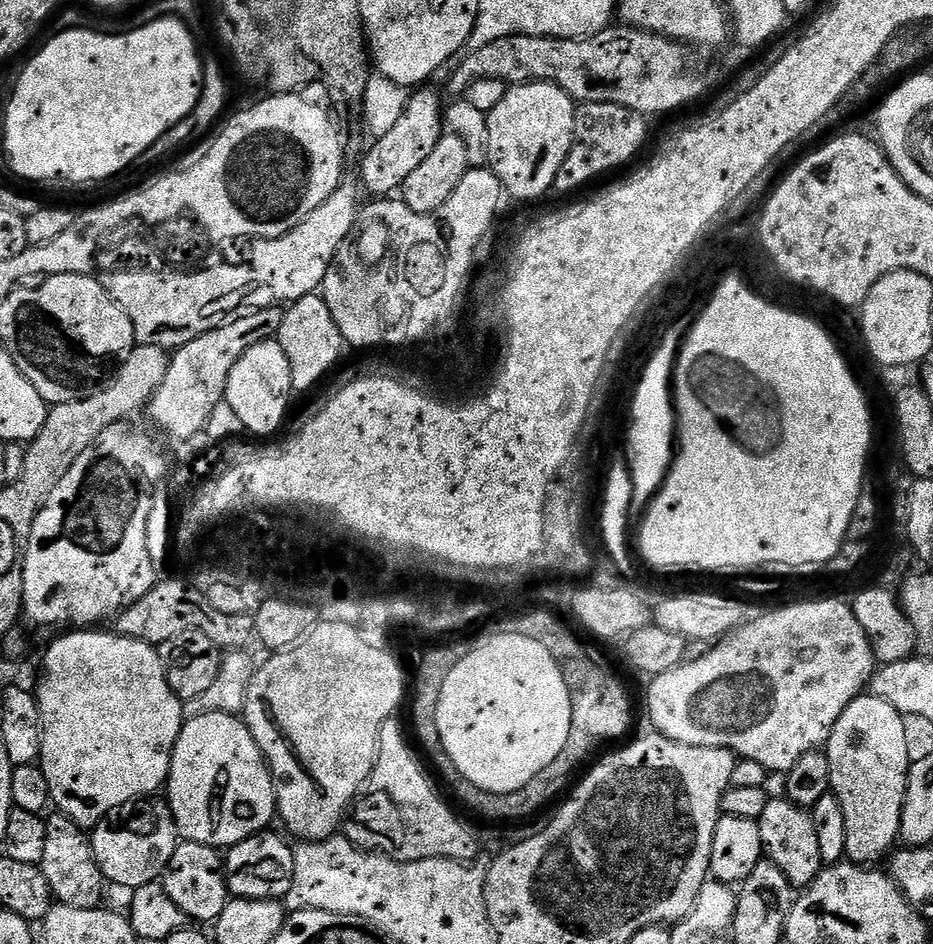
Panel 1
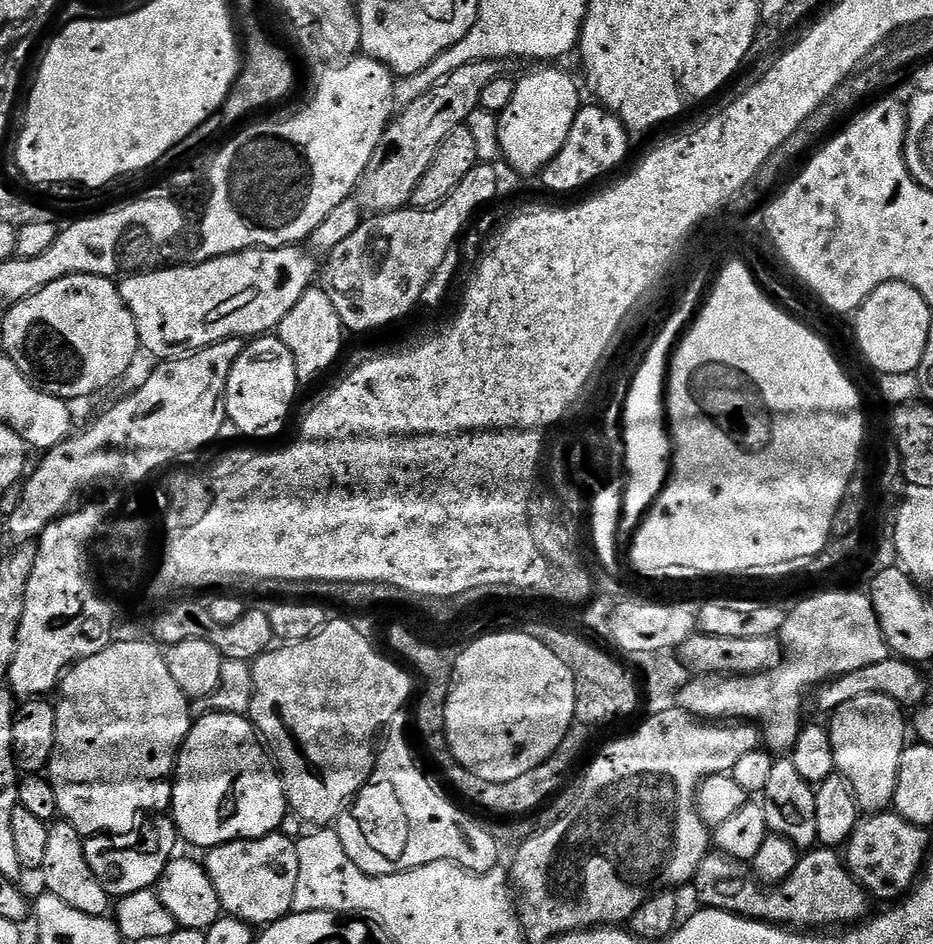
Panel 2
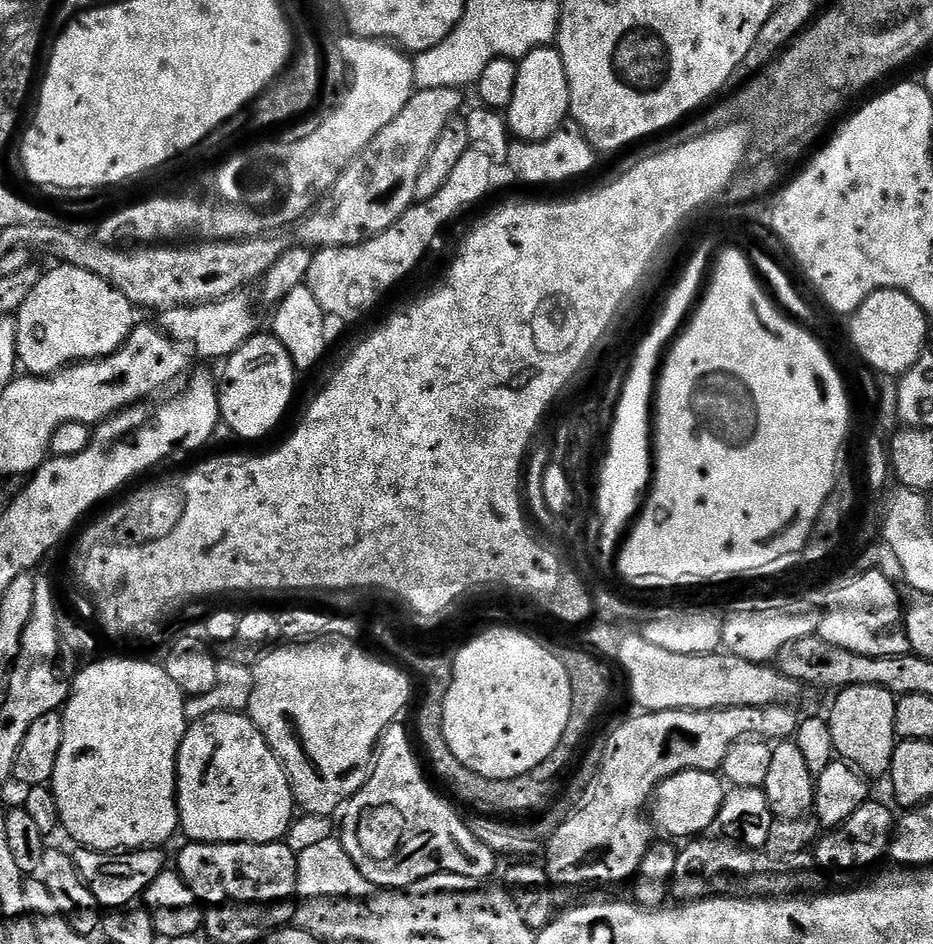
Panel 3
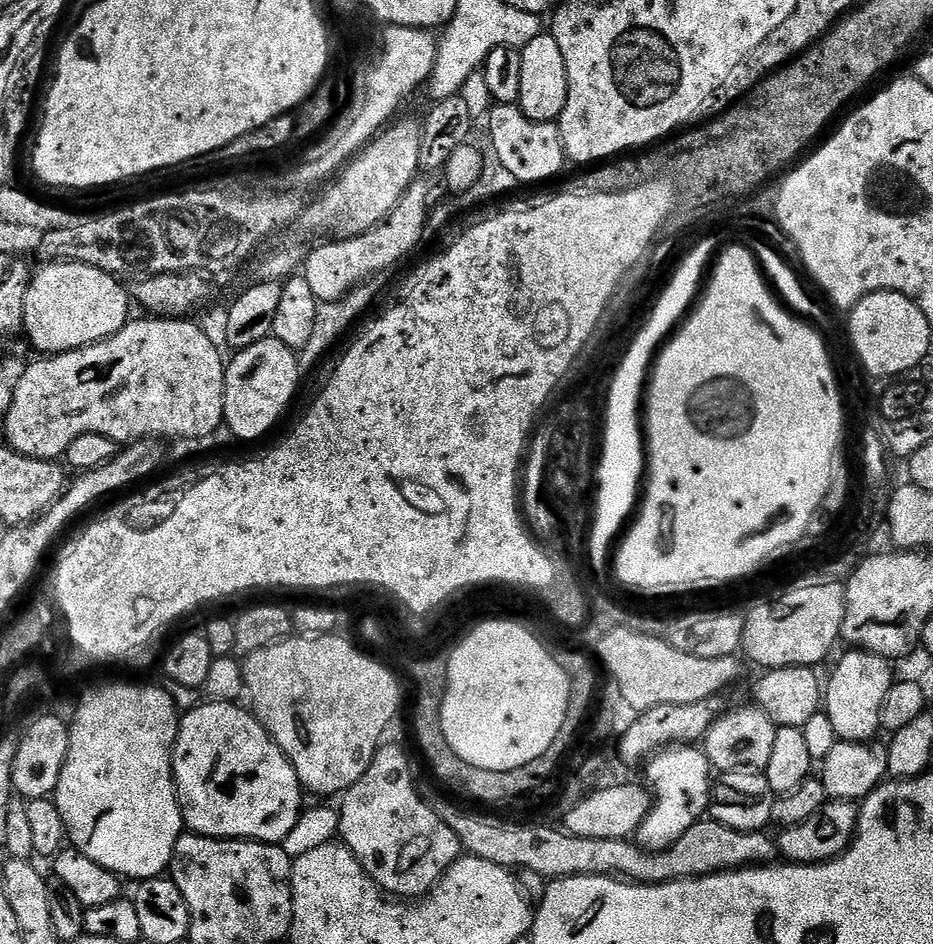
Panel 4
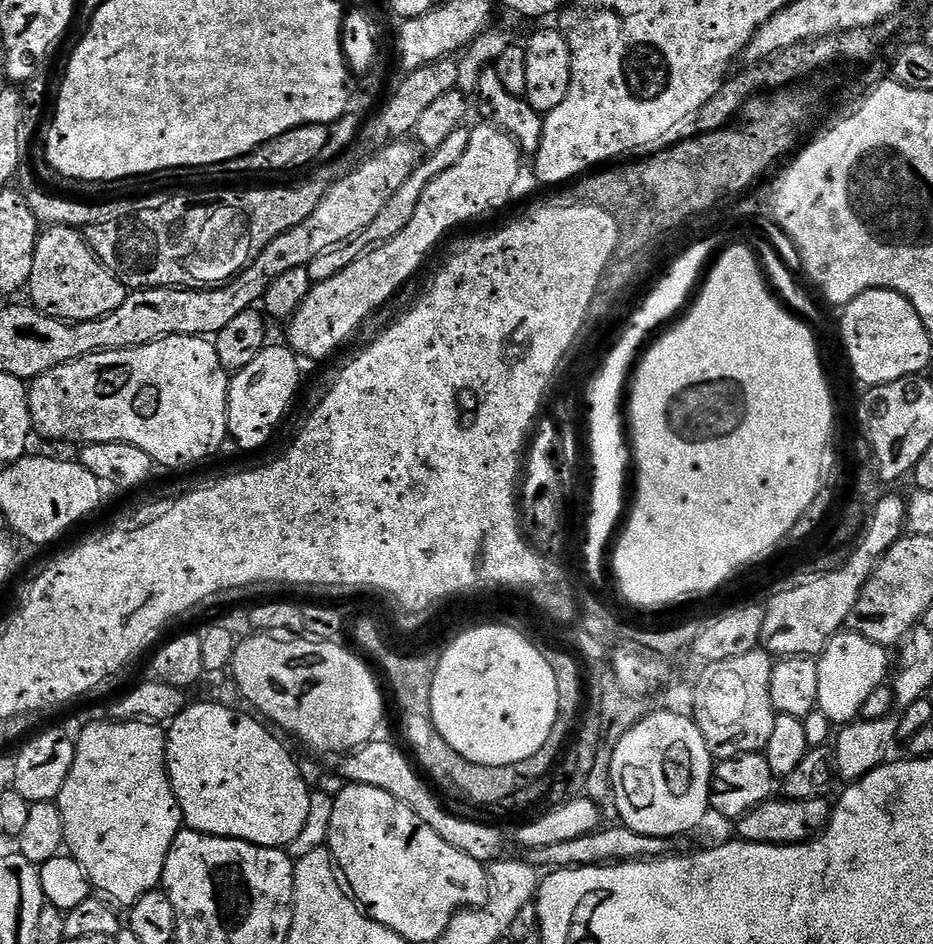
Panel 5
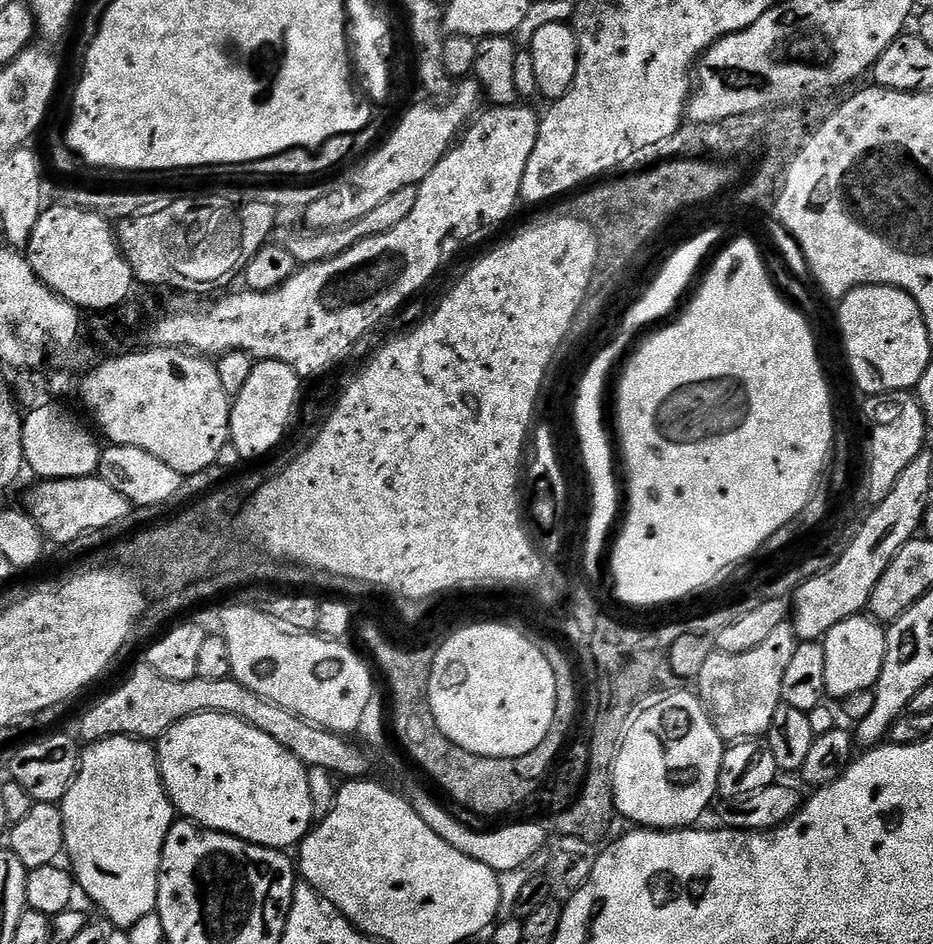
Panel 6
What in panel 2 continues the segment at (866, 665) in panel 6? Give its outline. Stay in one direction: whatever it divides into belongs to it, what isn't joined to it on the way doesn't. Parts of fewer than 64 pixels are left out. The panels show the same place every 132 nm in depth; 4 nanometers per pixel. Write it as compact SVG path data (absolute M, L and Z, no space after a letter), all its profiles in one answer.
M870 694L854 698L854 702L846 702L846 706L837 708L835 712L831 713L832 724L830 723L828 733L830 734L830 742L834 746L836 772L844 776L846 782L852 787L856 805L860 808L861 813L883 812L891 805L894 798L898 766L906 747L906 739L904 740L906 718L904 722L904 716L900 712L903 712L901 705L889 696Z

